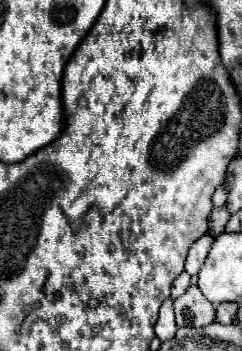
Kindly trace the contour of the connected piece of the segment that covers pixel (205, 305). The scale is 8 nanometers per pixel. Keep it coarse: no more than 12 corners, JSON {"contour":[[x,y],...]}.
{"contour":[[190,285],[174,299],[178,327],[206,327],[216,307]]}

